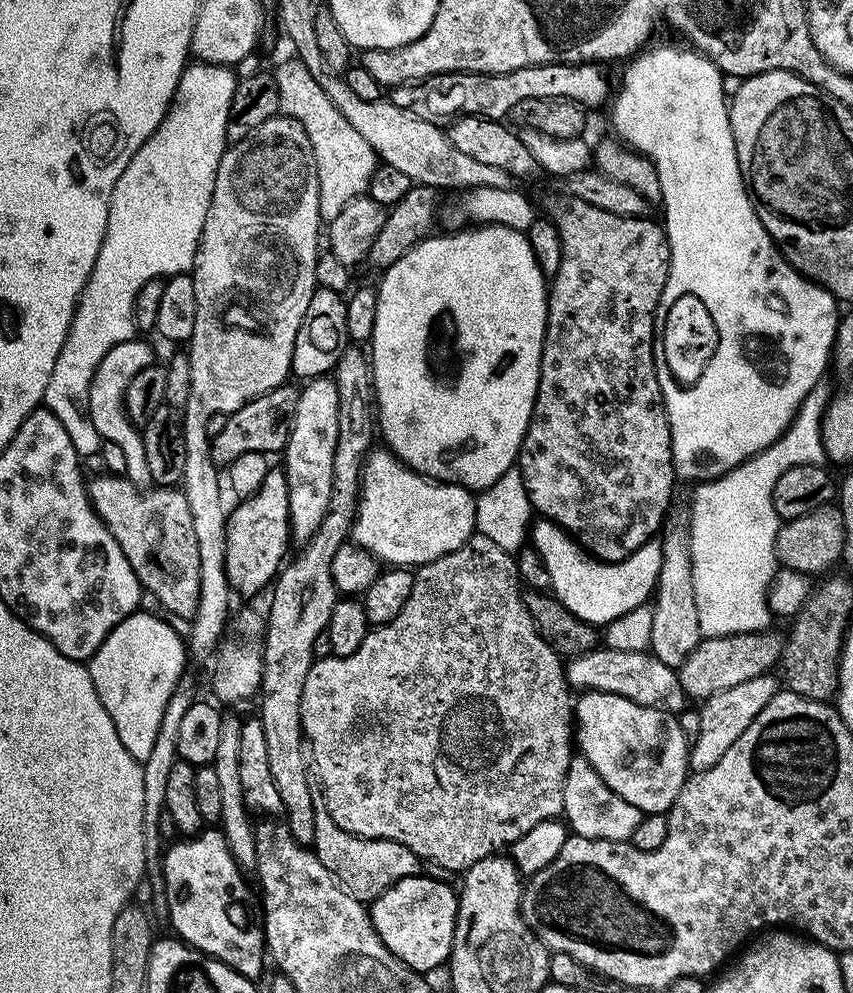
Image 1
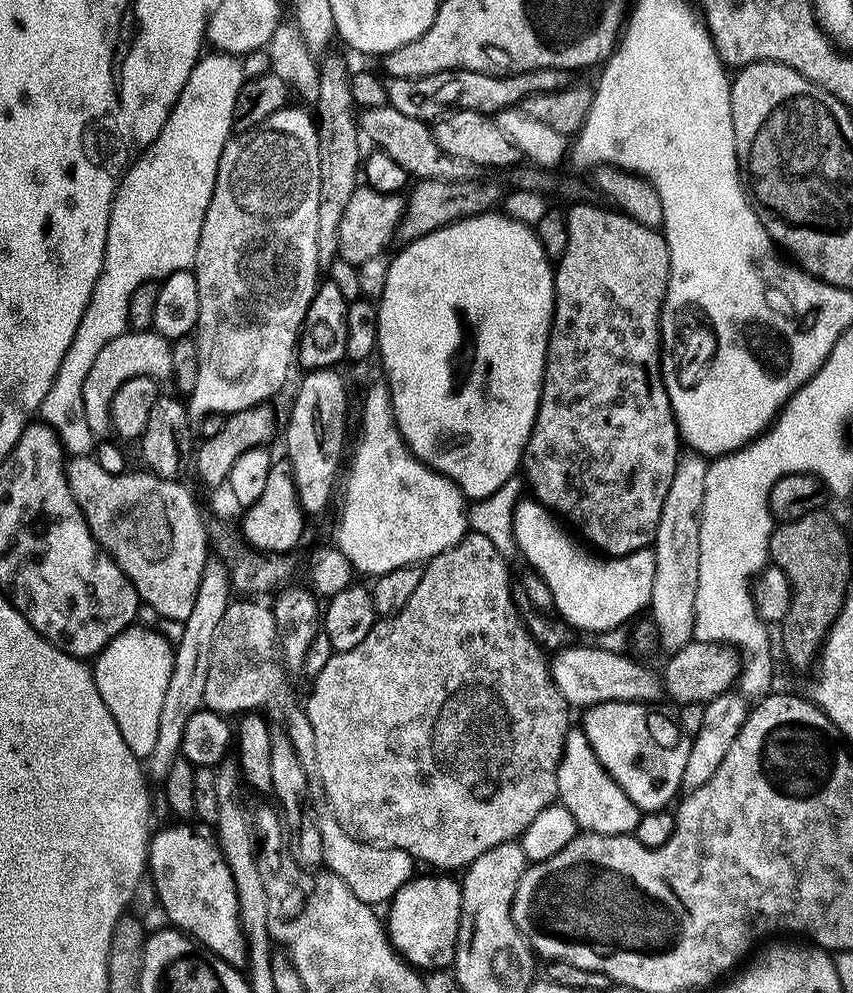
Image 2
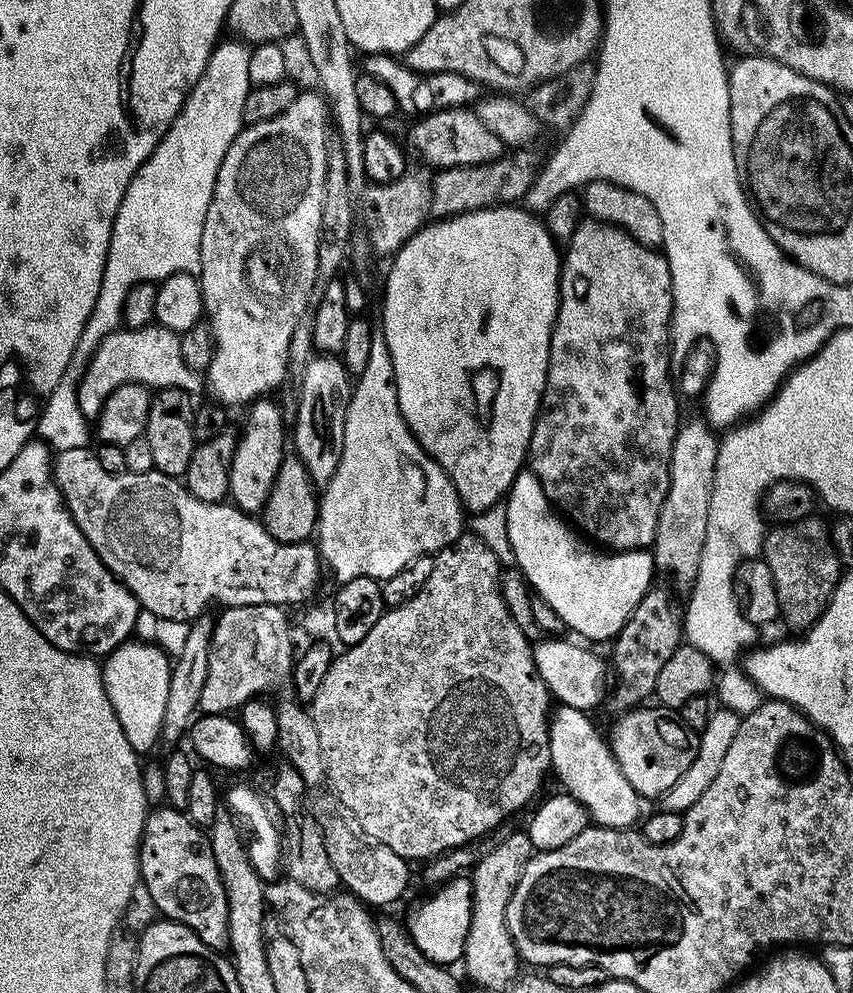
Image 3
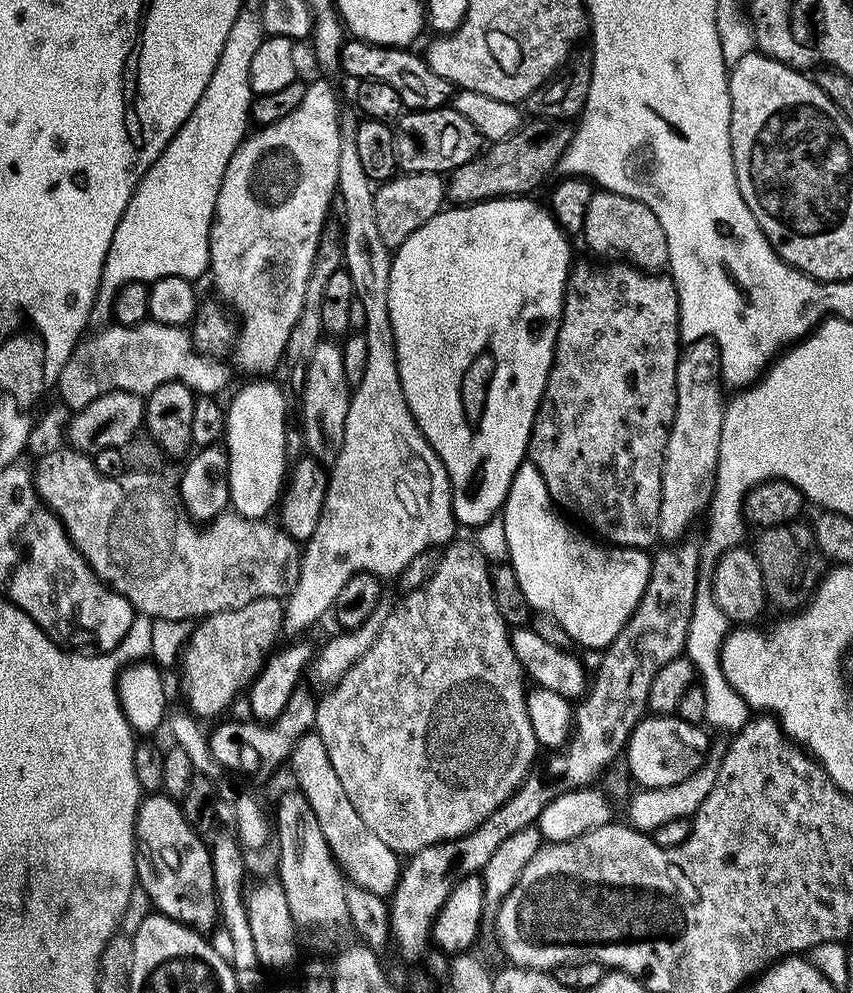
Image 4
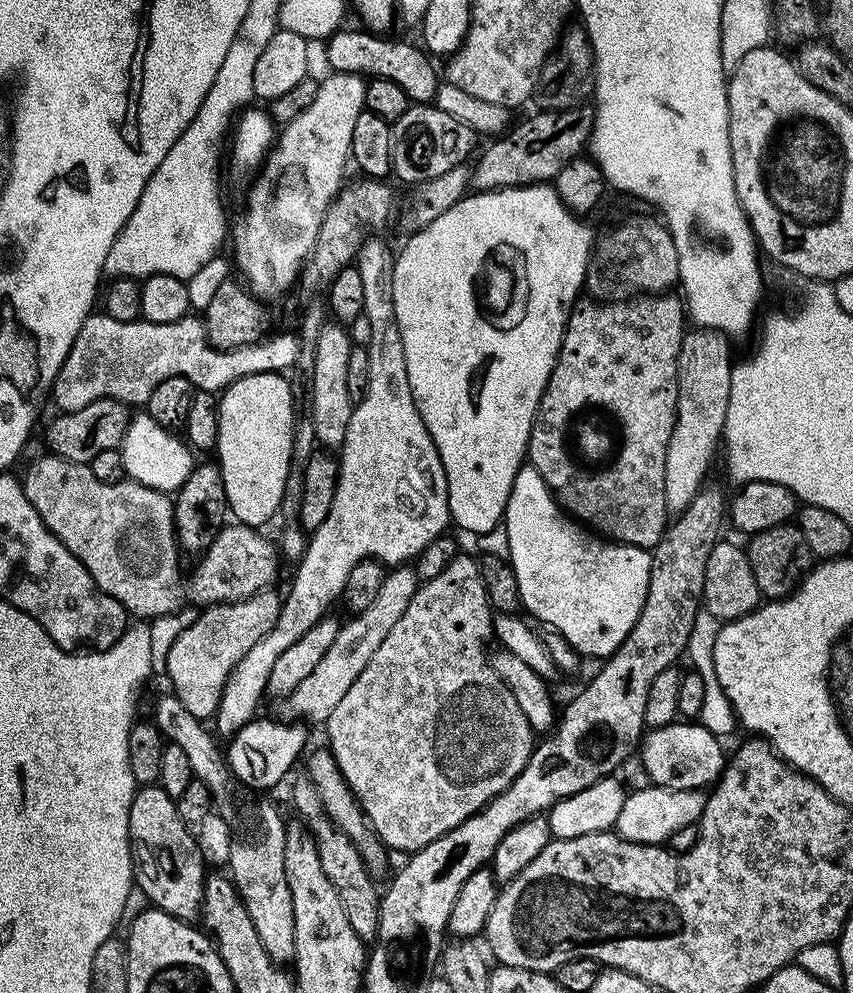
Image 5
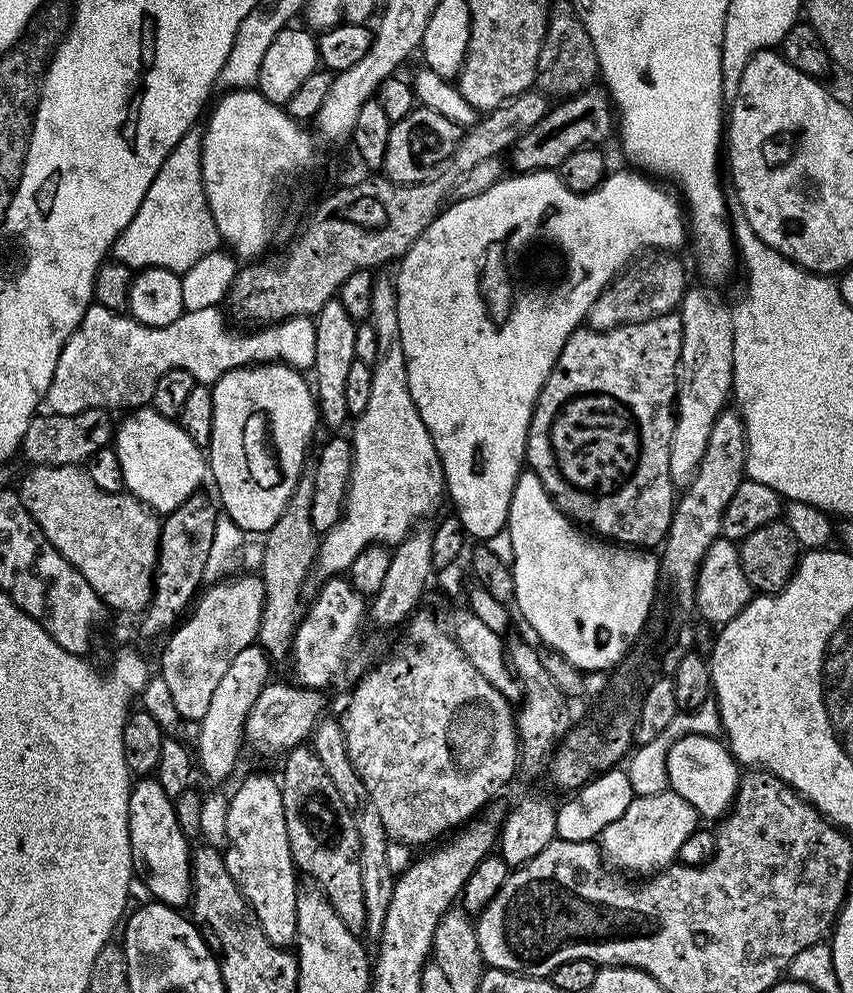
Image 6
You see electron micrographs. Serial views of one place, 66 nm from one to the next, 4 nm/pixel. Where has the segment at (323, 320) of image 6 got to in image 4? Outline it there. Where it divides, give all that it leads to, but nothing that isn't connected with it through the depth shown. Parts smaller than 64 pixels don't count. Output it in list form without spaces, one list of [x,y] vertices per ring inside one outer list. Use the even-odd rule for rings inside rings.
[[[321,338],[310,357],[308,373],[305,378],[303,401],[301,403],[301,422],[304,425],[304,447],[307,455],[313,456],[319,464],[330,466],[342,450],[342,438],[346,434],[346,414],[350,410],[353,389],[346,382],[346,369],[342,367],[342,347],[335,339]]]

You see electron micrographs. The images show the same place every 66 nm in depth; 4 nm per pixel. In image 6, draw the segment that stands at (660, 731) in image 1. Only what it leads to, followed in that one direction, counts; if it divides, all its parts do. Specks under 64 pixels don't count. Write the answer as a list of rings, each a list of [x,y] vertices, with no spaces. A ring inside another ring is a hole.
[[[702,734],[678,737],[662,757],[662,772],[668,778],[669,789],[686,798],[686,802],[694,806],[697,817],[704,819],[705,816],[711,822],[719,821],[731,808],[742,775],[727,743]]]

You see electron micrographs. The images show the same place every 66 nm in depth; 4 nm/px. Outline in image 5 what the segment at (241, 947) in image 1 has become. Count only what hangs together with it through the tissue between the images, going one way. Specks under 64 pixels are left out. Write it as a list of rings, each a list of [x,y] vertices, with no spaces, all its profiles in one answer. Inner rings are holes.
[[[144,786],[130,802],[128,841],[132,847],[132,875],[147,902],[185,922],[201,915],[204,907],[206,865],[196,837],[191,836],[178,818],[176,801],[158,786]],[[205,871],[205,872],[204,872]]]

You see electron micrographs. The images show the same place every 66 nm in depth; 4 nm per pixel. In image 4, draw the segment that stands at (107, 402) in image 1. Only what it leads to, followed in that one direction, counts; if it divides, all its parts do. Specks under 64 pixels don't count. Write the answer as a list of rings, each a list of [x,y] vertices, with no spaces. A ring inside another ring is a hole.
[[[145,322],[127,328],[113,323],[96,330],[93,336],[85,335],[76,345],[66,366],[62,366],[58,381],[59,399],[65,408],[79,410],[90,406],[94,398],[102,398],[102,394],[116,388],[131,389],[135,380],[200,380],[199,395],[216,396],[228,384],[228,368],[224,363],[223,359],[198,354],[187,327]]]

